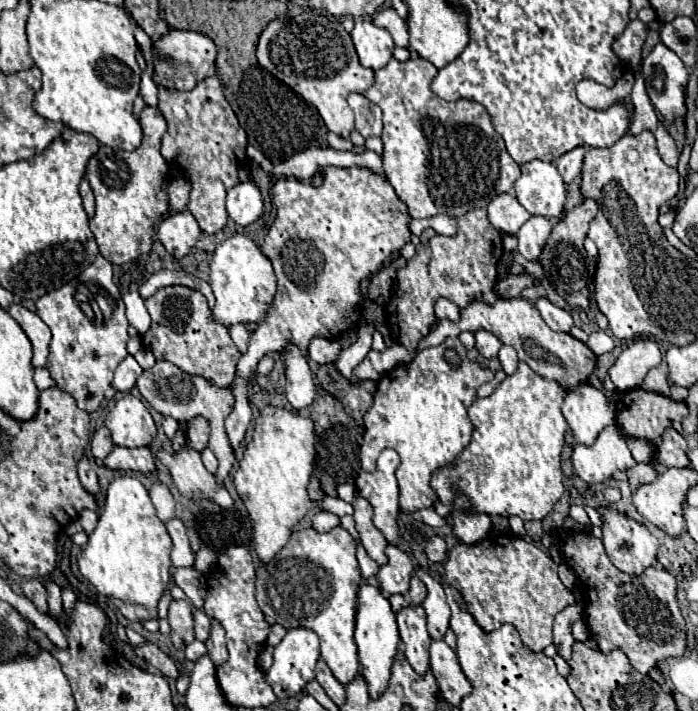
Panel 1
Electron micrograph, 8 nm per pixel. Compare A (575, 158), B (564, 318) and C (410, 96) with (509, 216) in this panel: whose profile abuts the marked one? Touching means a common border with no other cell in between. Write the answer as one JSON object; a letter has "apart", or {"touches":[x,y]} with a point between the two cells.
{"A":"apart","B":"apart","C":{"touches":[497,194]}}

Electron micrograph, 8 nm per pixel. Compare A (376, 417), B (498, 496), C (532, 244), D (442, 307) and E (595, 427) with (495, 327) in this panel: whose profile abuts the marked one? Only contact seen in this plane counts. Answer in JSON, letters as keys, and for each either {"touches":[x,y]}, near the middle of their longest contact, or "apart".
{"A":{"touches":[438,344]},"B":{"touches":[541,375]},"C":"apart","D":{"touches":[450,319]},"E":{"touches":[577,386]}}

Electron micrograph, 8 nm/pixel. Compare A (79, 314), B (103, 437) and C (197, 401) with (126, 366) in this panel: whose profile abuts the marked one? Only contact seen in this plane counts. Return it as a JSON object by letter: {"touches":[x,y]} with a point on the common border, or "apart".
{"A":{"touches":[117,367]},"B":"apart","C":{"touches":[137,380]}}

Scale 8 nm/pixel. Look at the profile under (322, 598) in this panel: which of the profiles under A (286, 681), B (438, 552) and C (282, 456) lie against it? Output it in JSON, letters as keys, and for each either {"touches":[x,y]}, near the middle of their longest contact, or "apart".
{"A":{"touches":[315,633]},"B":"apart","C":{"touches":[281,548]}}

